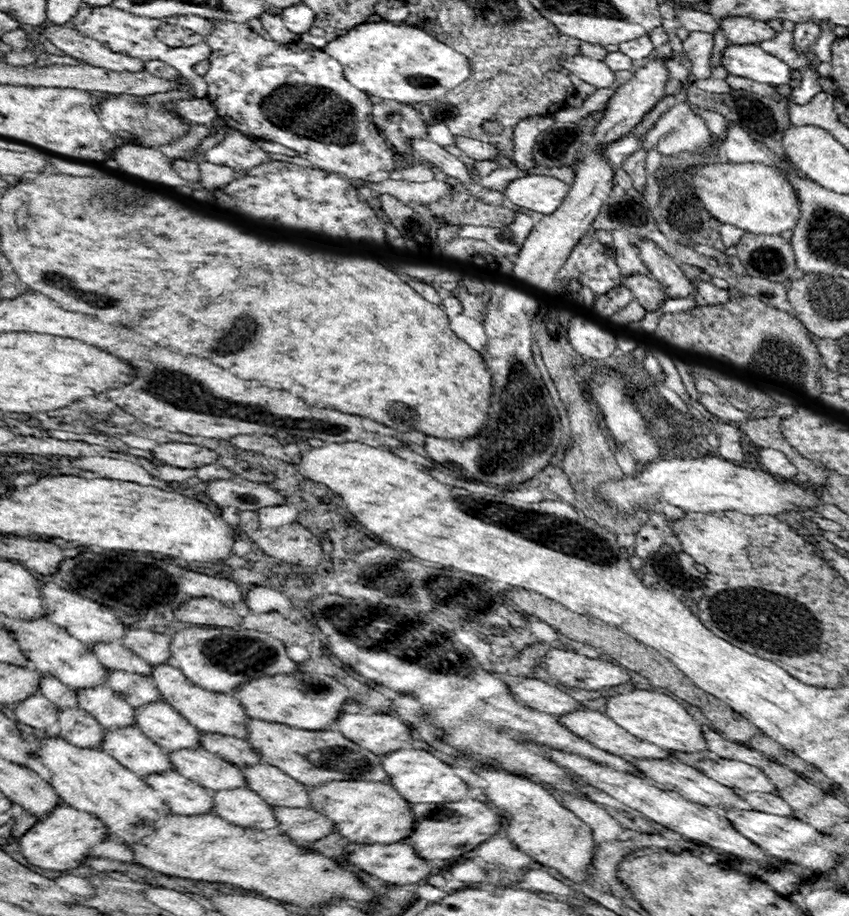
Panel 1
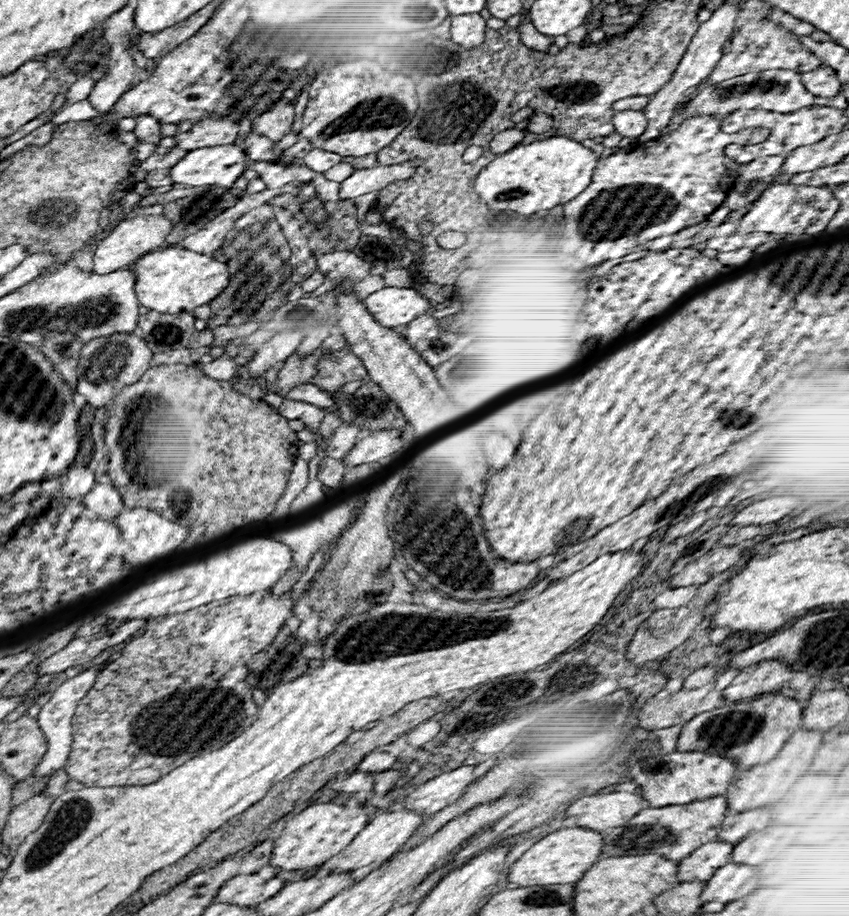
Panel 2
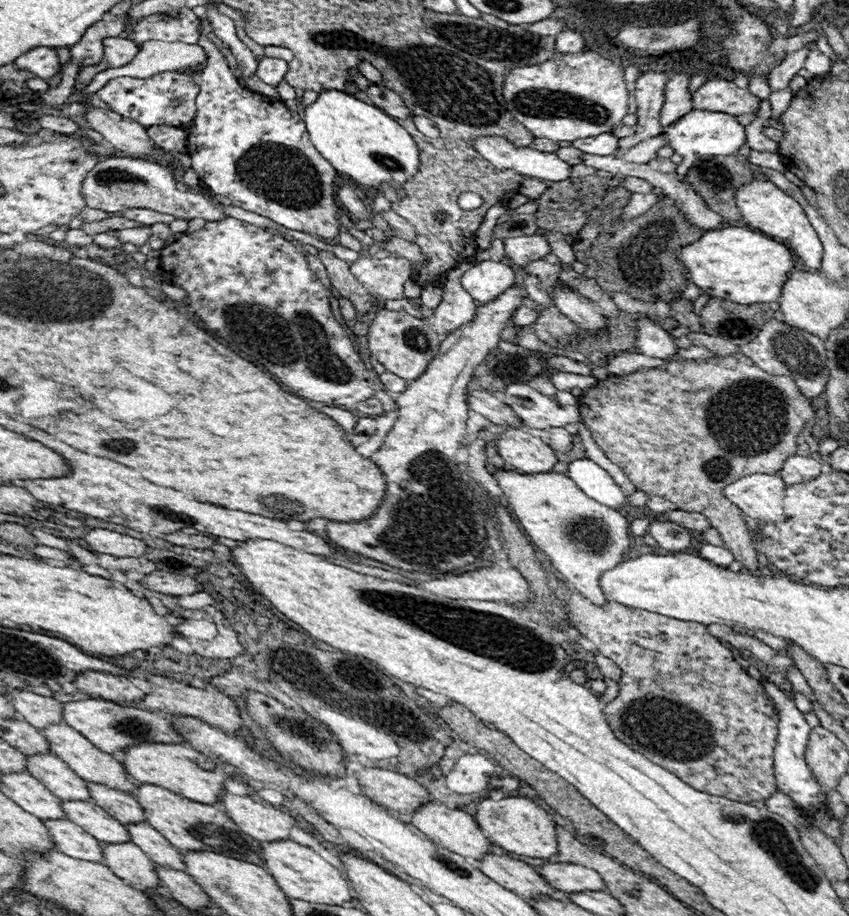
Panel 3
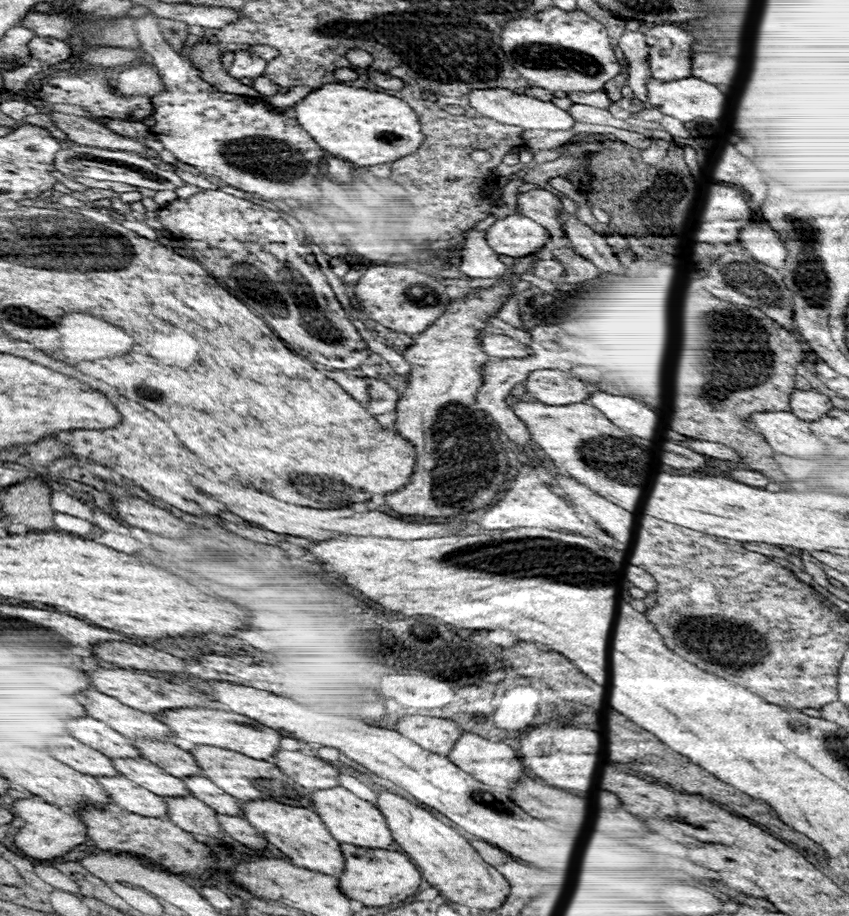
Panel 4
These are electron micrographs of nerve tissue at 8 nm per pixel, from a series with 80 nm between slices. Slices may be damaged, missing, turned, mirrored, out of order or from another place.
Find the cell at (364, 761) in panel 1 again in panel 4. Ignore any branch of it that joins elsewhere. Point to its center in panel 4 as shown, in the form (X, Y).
(246, 778)

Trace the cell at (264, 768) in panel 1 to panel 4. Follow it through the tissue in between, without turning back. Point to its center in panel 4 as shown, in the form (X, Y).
(221, 803)

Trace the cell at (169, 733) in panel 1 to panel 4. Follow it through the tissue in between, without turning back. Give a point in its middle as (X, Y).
(101, 737)

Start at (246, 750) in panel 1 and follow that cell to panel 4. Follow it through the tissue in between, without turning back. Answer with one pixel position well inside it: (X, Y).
(163, 752)

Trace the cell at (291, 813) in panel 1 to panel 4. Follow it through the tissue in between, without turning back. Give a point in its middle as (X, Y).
(238, 828)

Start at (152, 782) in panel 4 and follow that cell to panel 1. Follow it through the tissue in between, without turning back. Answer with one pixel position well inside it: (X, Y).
(217, 775)

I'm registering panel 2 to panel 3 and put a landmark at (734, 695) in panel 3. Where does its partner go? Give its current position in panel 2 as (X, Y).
(119, 689)

